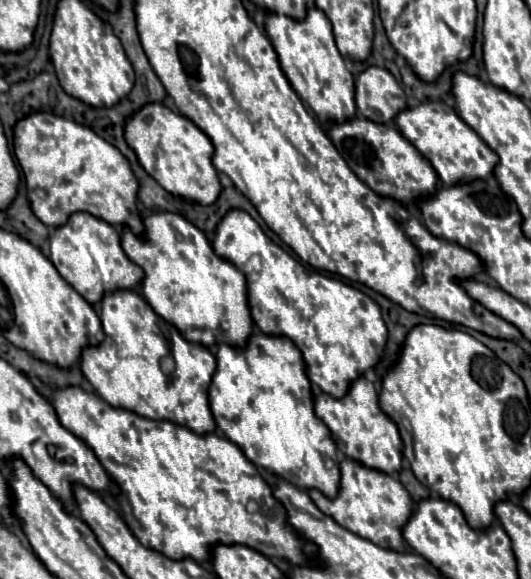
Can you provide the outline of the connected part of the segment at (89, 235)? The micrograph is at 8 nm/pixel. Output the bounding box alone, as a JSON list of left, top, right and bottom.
[50,212,142,304]

